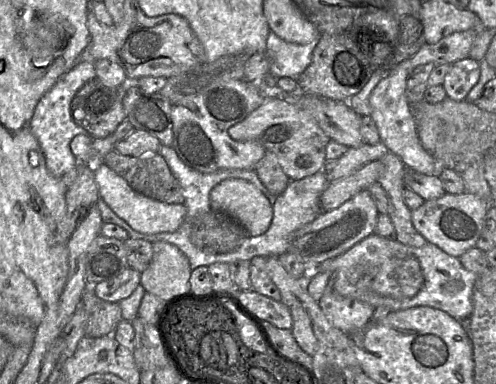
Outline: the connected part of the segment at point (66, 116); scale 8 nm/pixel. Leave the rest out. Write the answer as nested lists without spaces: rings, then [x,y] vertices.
[[[81,60],[71,71],[63,75],[56,84],[40,99],[31,119],[31,131],[37,138],[45,156],[46,167],[51,175],[62,177],[79,166],[71,151],[72,139],[80,134],[88,134],[75,123],[71,105],[76,93],[89,81],[97,78],[96,66],[92,60]]]

